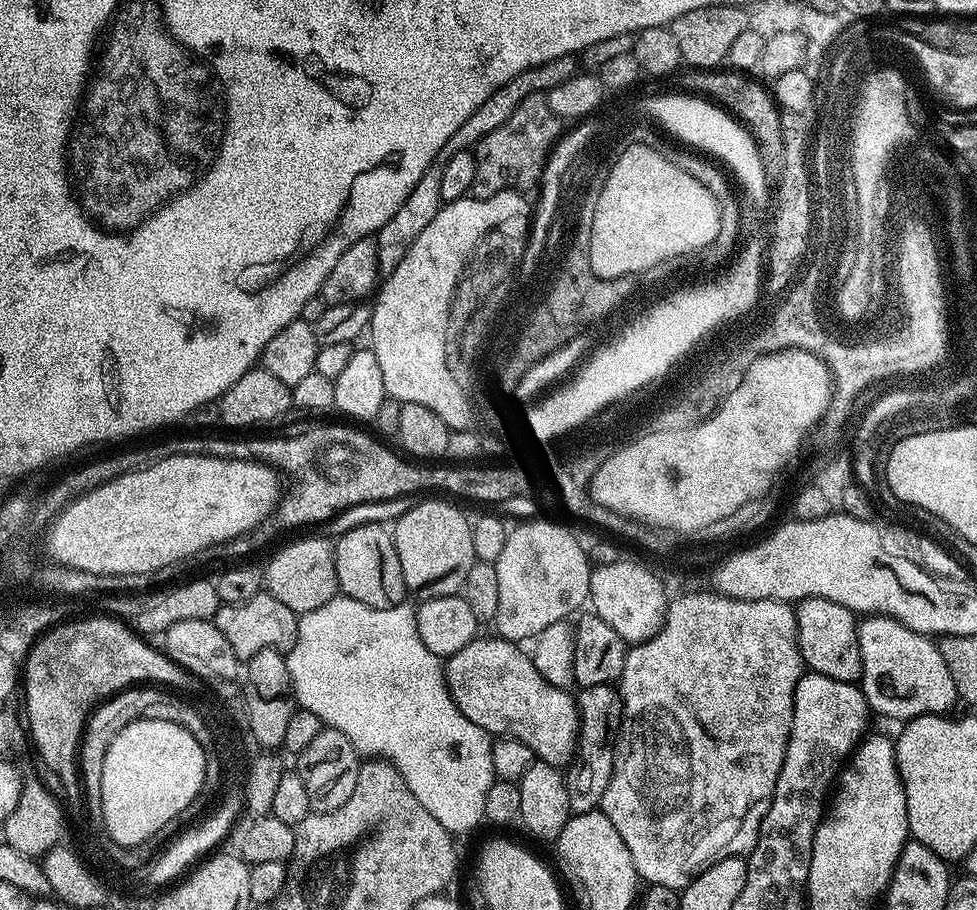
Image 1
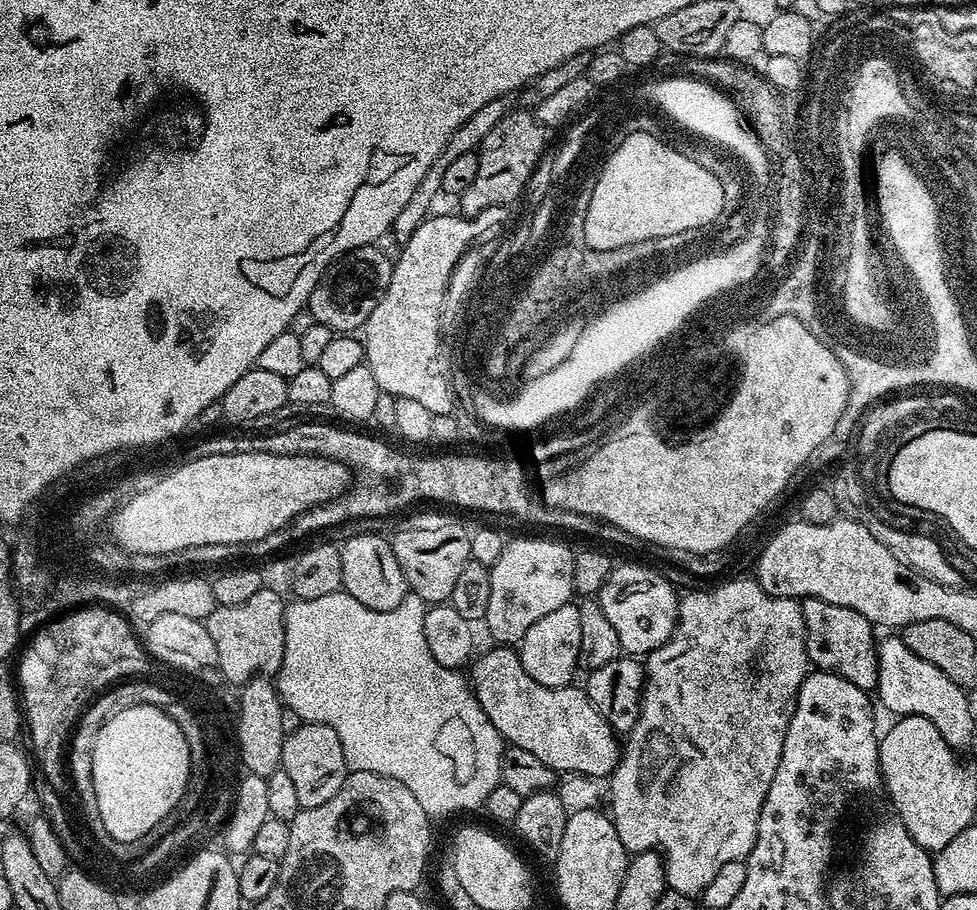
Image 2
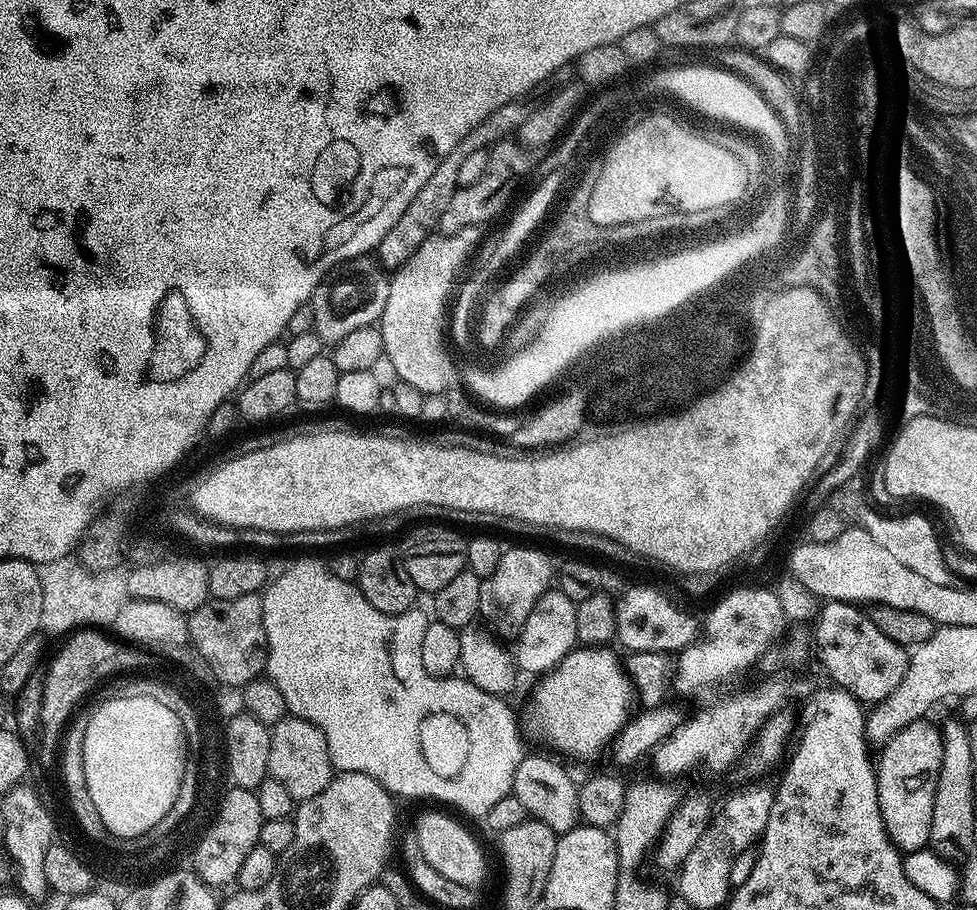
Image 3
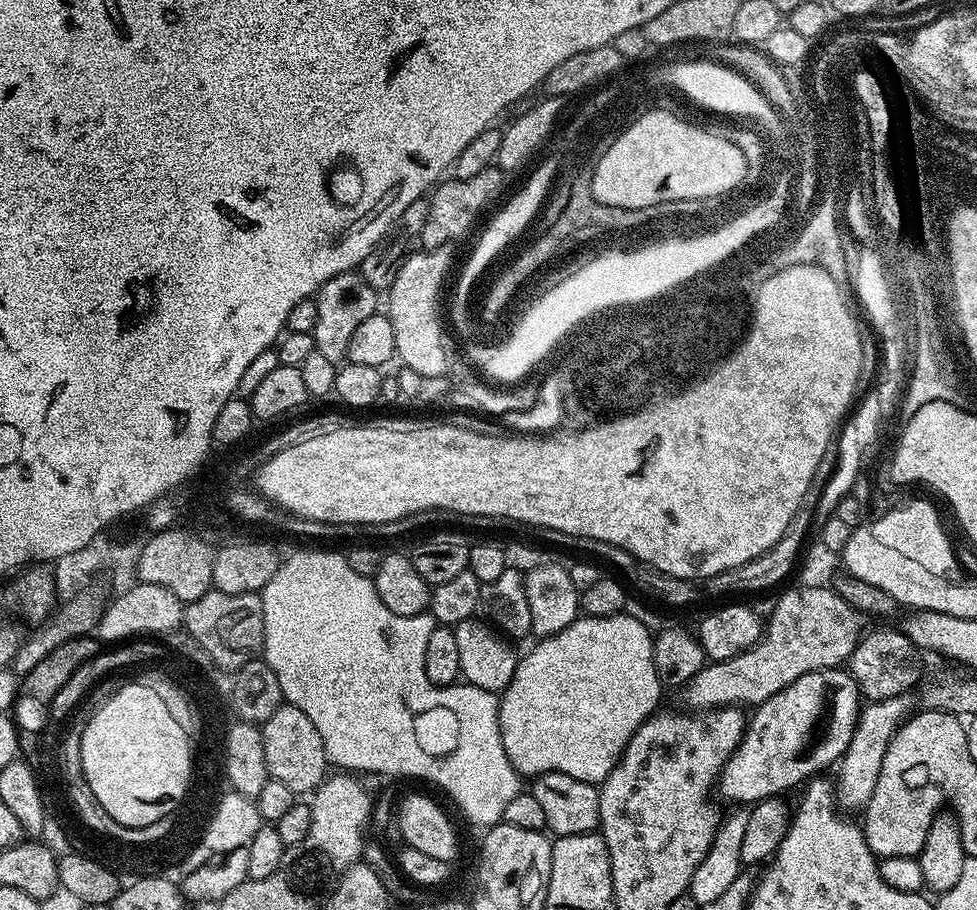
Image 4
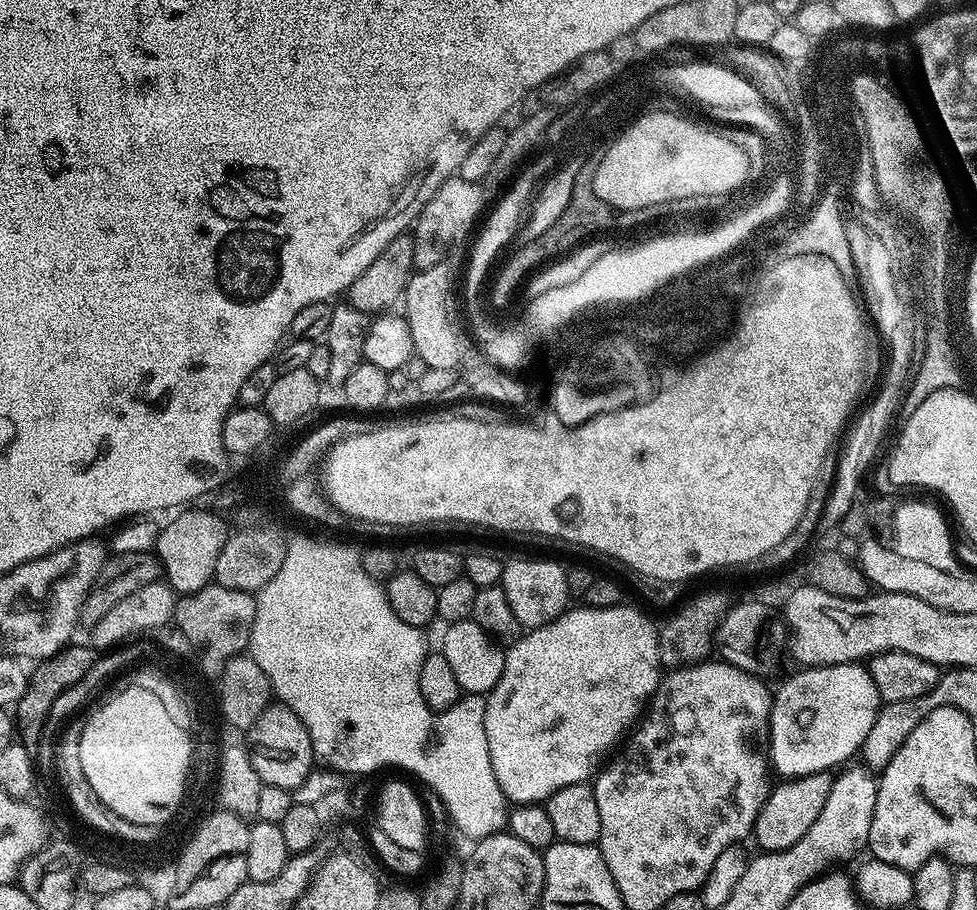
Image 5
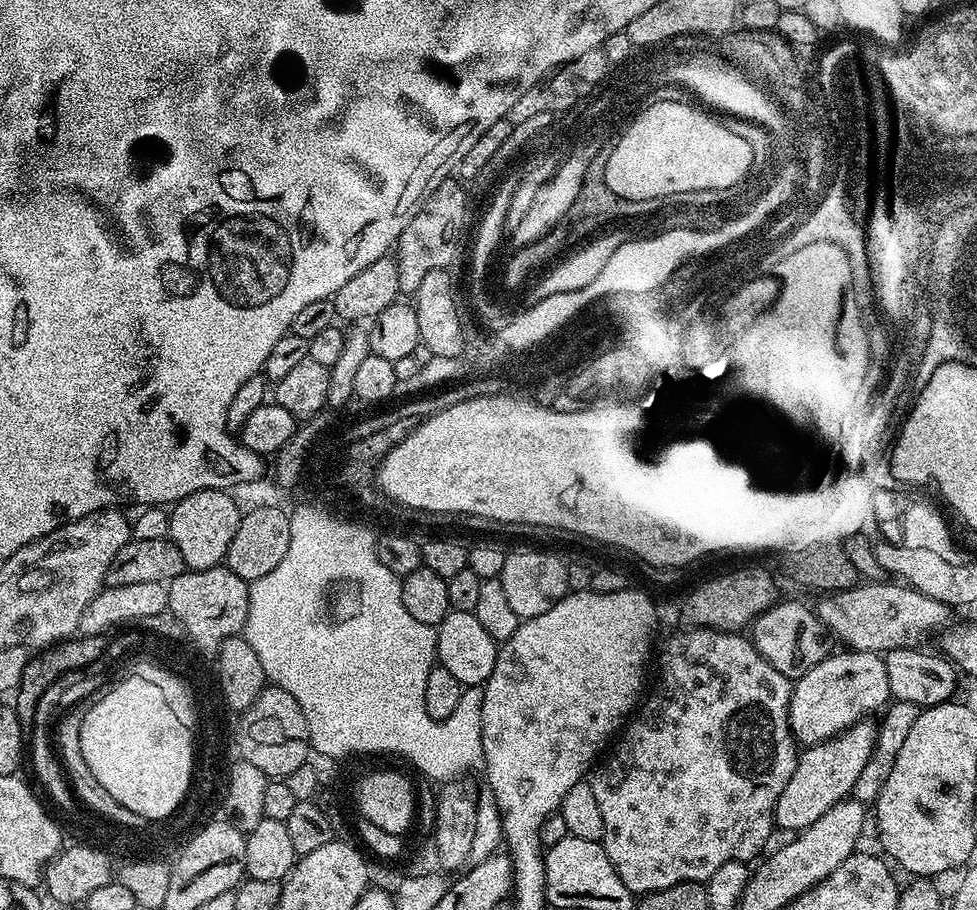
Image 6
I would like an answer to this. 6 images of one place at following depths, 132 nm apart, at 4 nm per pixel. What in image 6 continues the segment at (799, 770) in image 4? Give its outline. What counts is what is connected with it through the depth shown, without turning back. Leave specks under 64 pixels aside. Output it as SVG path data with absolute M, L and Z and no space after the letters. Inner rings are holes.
M851 650L833 651L822 662L818 662L818 666L814 666L814 670L810 670L807 674L795 681L792 686L792 702L788 707L788 717L790 718L790 726L792 727L792 735L796 737L797 741L804 746L813 746L821 744L823 740L832 740L835 736L841 736L847 728L854 726L859 720L869 719L873 714L871 712L879 713L881 709L889 703L892 691L890 690L890 681L886 678L886 662L883 655L878 652L853 652Z

